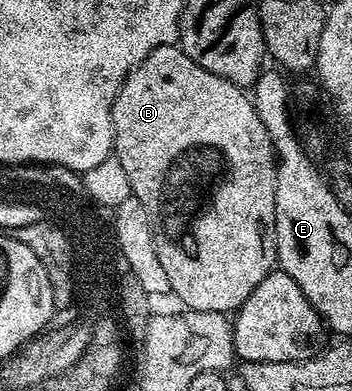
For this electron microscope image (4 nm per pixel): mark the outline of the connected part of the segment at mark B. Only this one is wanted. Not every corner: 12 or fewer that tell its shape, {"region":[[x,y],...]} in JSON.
{"region":[[181,47],[112,105],[114,150],[193,311],[275,270],[253,98]]}

